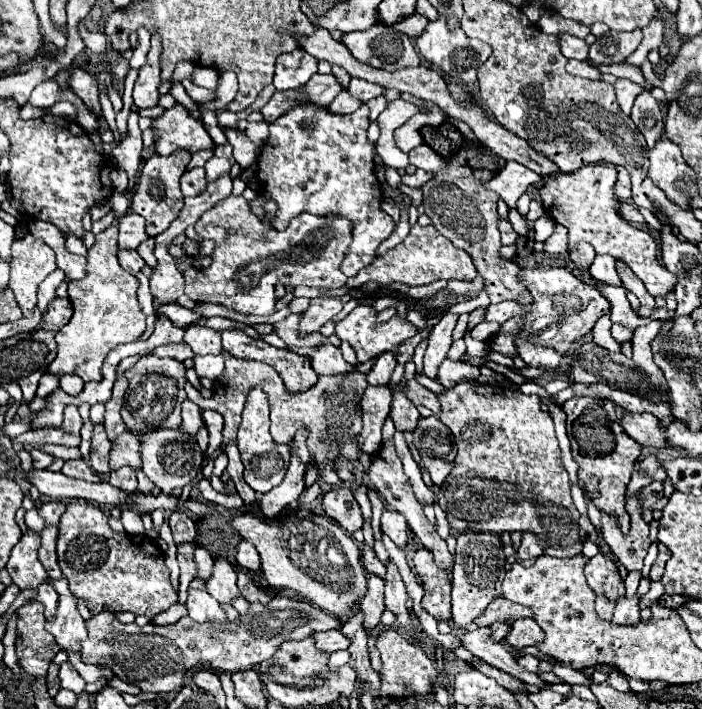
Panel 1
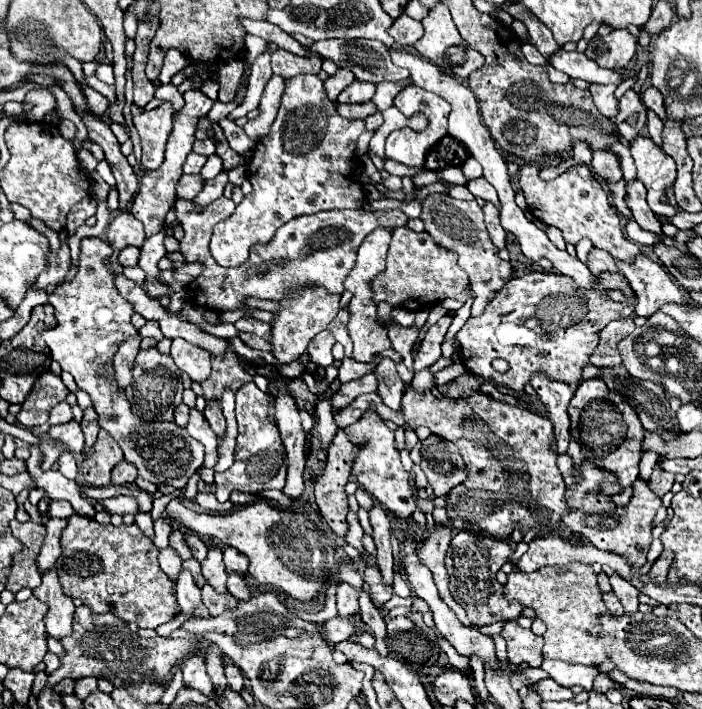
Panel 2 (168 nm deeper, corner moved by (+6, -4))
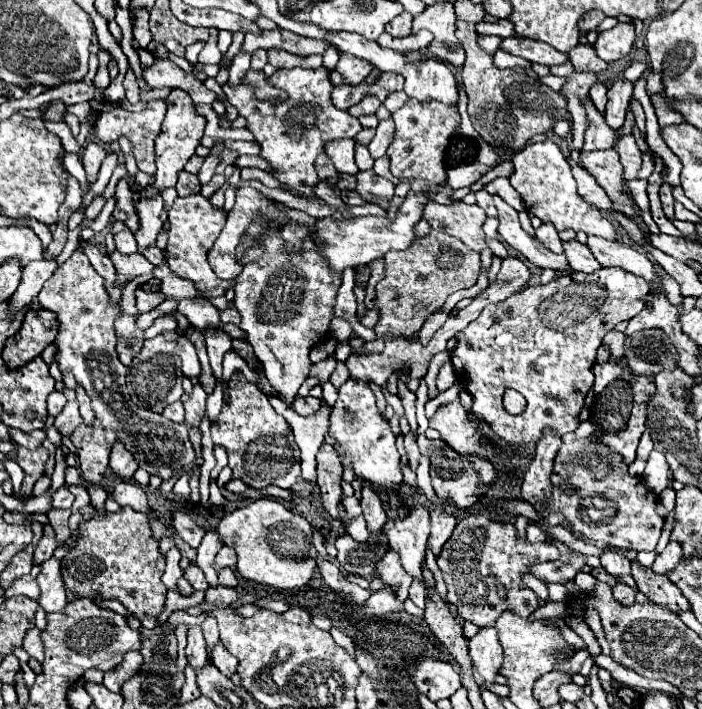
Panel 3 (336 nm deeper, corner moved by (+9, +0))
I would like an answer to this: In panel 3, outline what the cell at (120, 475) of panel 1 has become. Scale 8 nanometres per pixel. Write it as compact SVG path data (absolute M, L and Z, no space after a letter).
M117 441L113 445L109 467L113 469L115 475L119 475L123 479L133 479L133 473L137 471L137 463L133 461L133 455L121 445L121 441Z

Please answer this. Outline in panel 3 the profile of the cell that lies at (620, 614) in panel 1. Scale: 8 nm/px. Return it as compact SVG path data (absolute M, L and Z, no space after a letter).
M605 551L601 555L601 565L613 577L621 577L621 575L629 575L631 573L631 561L625 555L619 555L615 551Z

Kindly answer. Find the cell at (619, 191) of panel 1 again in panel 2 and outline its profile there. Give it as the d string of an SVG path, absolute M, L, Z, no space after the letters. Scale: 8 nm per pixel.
M596 149L592 153L592 169L600 179L606 179L606 181L622 179L620 155L614 153L612 149Z

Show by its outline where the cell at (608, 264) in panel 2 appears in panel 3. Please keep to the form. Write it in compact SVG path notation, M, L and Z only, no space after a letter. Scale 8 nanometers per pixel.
M577 239L563 243L565 249L565 257L569 261L569 265L575 271L583 271L583 273L593 273L601 266L592 253L589 253L589 247L585 243L579 243Z

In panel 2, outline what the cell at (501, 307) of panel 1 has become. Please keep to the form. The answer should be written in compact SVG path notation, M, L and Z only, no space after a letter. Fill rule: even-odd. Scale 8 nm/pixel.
M526 273L522 277L510 279L498 293L496 299L488 303L482 315L470 317L464 327L456 333L456 341L460 345L460 357L462 365L476 377L494 381L496 385L506 385L512 389L512 395L522 399L524 397L524 387L530 383L530 377L534 373L544 373L552 381L562 381L568 383L570 387L578 385L582 381L582 371L584 367L590 365L590 355L594 353L598 345L598 335L600 331L614 319L624 319L632 317L636 309L636 295L628 281L620 273L602 273L596 277L596 285L590 289L578 287L570 277L564 275L554 275L554 273ZM608 289L618 289L626 295L624 303L612 301L608 297ZM494 359L506 359L510 363L508 373L498 373L492 369Z

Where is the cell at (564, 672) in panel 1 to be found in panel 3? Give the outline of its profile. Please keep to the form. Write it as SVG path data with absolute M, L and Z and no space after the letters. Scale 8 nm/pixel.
M483 627L475 637L469 639L469 655L481 679L495 683L503 661L503 649L497 639L495 627Z

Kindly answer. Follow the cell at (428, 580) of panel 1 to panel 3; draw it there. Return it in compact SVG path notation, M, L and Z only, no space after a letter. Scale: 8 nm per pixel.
M443 507L431 509L431 533L429 533L427 545L429 545L429 551L433 551L435 557L441 553L441 547L451 537L455 525L457 525L457 517L449 515Z

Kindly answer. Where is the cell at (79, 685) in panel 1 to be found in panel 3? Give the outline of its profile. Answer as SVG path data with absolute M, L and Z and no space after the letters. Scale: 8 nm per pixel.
M35 627L35 629L31 629L29 633L27 633L27 637L25 637L25 645L23 645L23 649L33 657L33 659L37 659L39 663L43 663L43 659L45 659L45 653L43 653L43 641L41 641L41 631Z

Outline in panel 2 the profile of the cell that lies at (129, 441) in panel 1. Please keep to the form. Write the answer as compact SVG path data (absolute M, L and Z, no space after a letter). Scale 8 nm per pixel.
M100 429L98 441L92 445L92 449L82 451L82 473L86 483L92 487L106 487L110 483L112 467L122 459L124 455L120 445L110 433Z

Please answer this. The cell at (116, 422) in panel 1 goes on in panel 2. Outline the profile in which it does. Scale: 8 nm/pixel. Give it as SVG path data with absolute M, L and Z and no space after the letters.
M140 335L126 339L126 341L120 345L120 349L118 349L116 357L114 357L114 371L116 371L116 375L118 375L120 387L126 387L126 385L130 383L130 379L132 379L132 373L130 373L130 371L132 371L136 353L138 353L138 349L140 349L140 339L142 339Z

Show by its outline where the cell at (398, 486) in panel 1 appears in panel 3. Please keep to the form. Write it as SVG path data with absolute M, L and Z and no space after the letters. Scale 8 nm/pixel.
M349 379L339 387L339 397L331 411L331 437L335 439L333 449L339 457L347 459L351 463L351 469L357 479L363 479L371 483L377 489L391 491L395 487L401 487L403 473L401 473L401 459L399 451L395 447L395 435L389 427L389 423L379 415L375 405L375 395L369 389L369 385Z

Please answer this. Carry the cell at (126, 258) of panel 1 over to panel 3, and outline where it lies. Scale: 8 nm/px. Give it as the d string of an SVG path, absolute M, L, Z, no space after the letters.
M129 229L121 231L115 235L115 245L117 245L117 251L123 253L123 255L131 255L137 251L137 243L135 243L135 237Z

